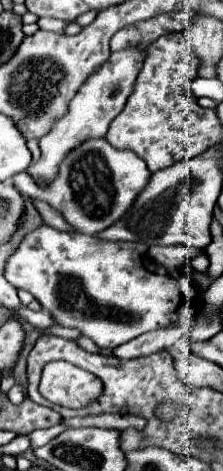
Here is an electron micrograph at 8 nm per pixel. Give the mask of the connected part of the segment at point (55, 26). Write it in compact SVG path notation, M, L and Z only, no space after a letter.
M43 17L43 19L37 21L37 25L39 25L39 29L45 29L45 31L63 33L63 27L65 27L67 23L65 23L65 21L59 21L59 19L47 19L47 17Z

